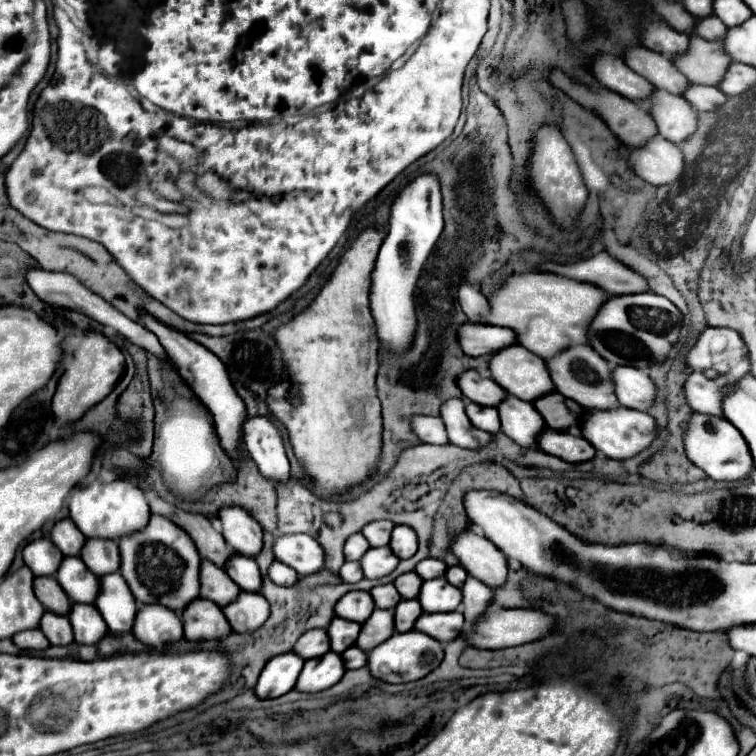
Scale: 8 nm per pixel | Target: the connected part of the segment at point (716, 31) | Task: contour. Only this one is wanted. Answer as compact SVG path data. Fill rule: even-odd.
M717 15L697 19L697 23L695 23L695 35L701 35L703 39L709 39L709 41L723 39L725 31L727 31L727 27L721 23L721 19L717 19Z

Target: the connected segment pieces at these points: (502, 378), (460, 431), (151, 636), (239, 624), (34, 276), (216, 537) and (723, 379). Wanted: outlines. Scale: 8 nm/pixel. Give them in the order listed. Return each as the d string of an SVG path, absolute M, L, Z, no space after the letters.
M507 347L501 355L489 357L491 379L523 401L535 401L537 397L555 391L545 361L525 347Z
M449 399L441 405L441 419L445 423L449 443L465 449L479 449L491 443L493 435L477 429L471 425L469 417L465 415L465 405L461 399Z
M151 603L149 607L139 607L133 633L145 645L163 645L183 637L183 623L175 611Z
M241 591L241 595L237 595L237 599L223 609L223 613L233 631L255 631L269 617L269 603L261 593Z
M33 267L33 269L25 271L25 279L27 279L29 287L37 293L37 297L43 299L45 303L49 303L49 305L53 305L53 307L67 307L67 309L85 313L85 315L89 315L91 319L99 321L101 325L119 331L121 335L125 335L131 343L139 345L141 349L151 351L151 353L157 355L159 359L167 359L167 355L165 355L165 351L163 351L159 339L157 339L153 333L149 333L141 323L129 319L127 315L121 315L121 311L117 311L111 303L105 303L105 299L101 299L99 295L93 295L93 291L89 291L85 285L81 285L77 279L73 279L73 275L65 275L65 273L59 273L59 271L45 271L45 269L35 269L35 267Z
M161 497L151 499L149 507L151 507L153 513L165 515L165 517L173 519L173 523L177 523L181 529L185 529L191 535L191 539L195 541L195 545L199 549L199 555L203 559L213 561L217 567L225 565L225 561L229 559L231 553L227 549L227 543L225 543L223 535L213 529L211 521L205 515L187 513L187 511L163 501Z
M715 327L703 329L695 345L687 351L685 363L687 369L691 369L691 373L683 383L683 393L689 407L693 411L701 411L717 417L723 417L721 399L727 393L727 389L733 389L735 387L733 383L737 383L745 373L751 371L747 359L747 347L741 335L737 335L733 329L715 329Z

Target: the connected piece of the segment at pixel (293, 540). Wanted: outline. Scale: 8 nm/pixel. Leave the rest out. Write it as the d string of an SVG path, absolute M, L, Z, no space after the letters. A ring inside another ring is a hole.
M305 533L277 535L273 541L273 553L275 559L293 567L301 577L313 575L323 567L321 545Z

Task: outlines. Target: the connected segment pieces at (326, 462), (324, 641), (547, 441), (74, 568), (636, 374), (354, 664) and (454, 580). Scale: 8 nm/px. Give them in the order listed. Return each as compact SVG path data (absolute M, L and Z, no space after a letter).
M369 227L343 255L331 281L321 289L315 301L289 323L281 325L275 339L283 351L283 379L269 389L267 405L271 413L283 421L289 431L293 451L313 481L331 491L341 493L343 489L357 485L371 475L381 453L381 403L375 391L375 375L379 369L379 339L377 325L369 307L371 293L371 271L377 261L379 247L385 239L383 229Z
M313 629L313 631L307 631L305 635L301 635L301 639L295 643L293 647L293 653L301 655L301 659L315 659L315 657L321 657L329 651L329 637L327 637L327 631L325 629Z
M543 429L537 435L537 447L549 455L557 455L569 463L581 463L595 457L595 449L577 433Z
M65 557L57 569L57 581L75 603L93 603L99 593L99 579L81 563L81 557Z
M613 367L613 385L619 405L629 409L647 409L655 401L655 385L649 375L637 367Z
M349 647L345 653L341 653L341 659L347 669L361 669L367 665L367 655L359 647Z
M459 565L449 567L449 569L445 571L445 579L447 579L451 585L455 585L455 587L463 587L463 583L465 583L465 579L467 579L467 571L465 571L463 567L459 567Z

